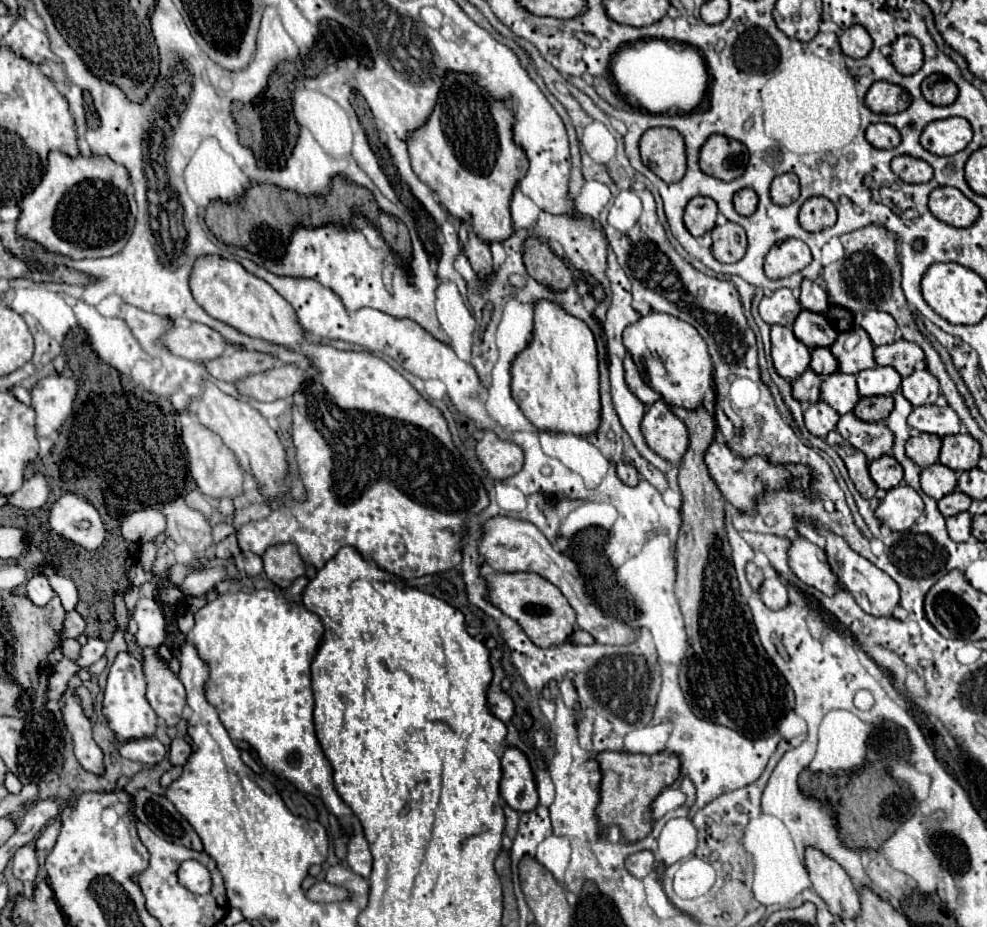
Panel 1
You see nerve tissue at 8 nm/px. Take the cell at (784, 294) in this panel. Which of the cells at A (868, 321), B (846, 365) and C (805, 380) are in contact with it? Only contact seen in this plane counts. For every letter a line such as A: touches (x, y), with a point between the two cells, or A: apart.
A: apart
B: apart
C: apart

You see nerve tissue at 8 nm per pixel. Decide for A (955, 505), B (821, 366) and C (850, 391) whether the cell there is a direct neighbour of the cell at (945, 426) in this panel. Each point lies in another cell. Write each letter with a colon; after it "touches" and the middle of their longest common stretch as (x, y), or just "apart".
A: apart
B: apart
C: apart

